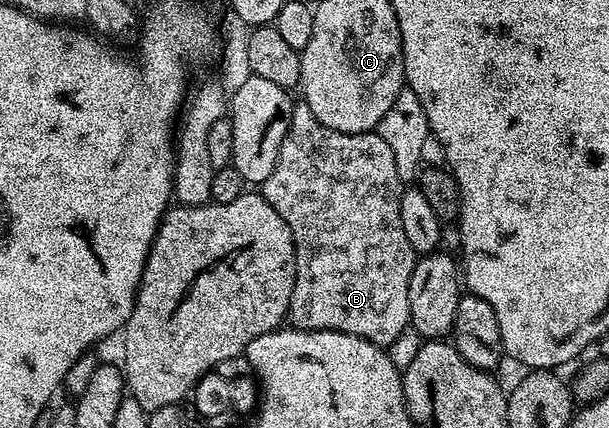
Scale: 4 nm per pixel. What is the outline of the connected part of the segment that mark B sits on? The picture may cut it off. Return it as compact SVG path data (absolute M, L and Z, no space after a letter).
M301 101L295 102L292 109L292 121L288 125L288 133L284 133L284 145L280 145L280 153L272 173L260 184L260 194L284 217L288 229L292 229L292 241L296 249L296 285L292 289L292 301L288 312L288 323L291 328L300 331L339 331L367 339L383 349L389 348L400 333L410 326L410 310L408 309L408 281L412 277L412 269L416 262L416 252L408 245L408 236L404 234L404 225L400 222L400 197L404 183L398 179L395 158L387 142L377 133L365 135L345 135L339 131L328 129L312 117L312 109Z

